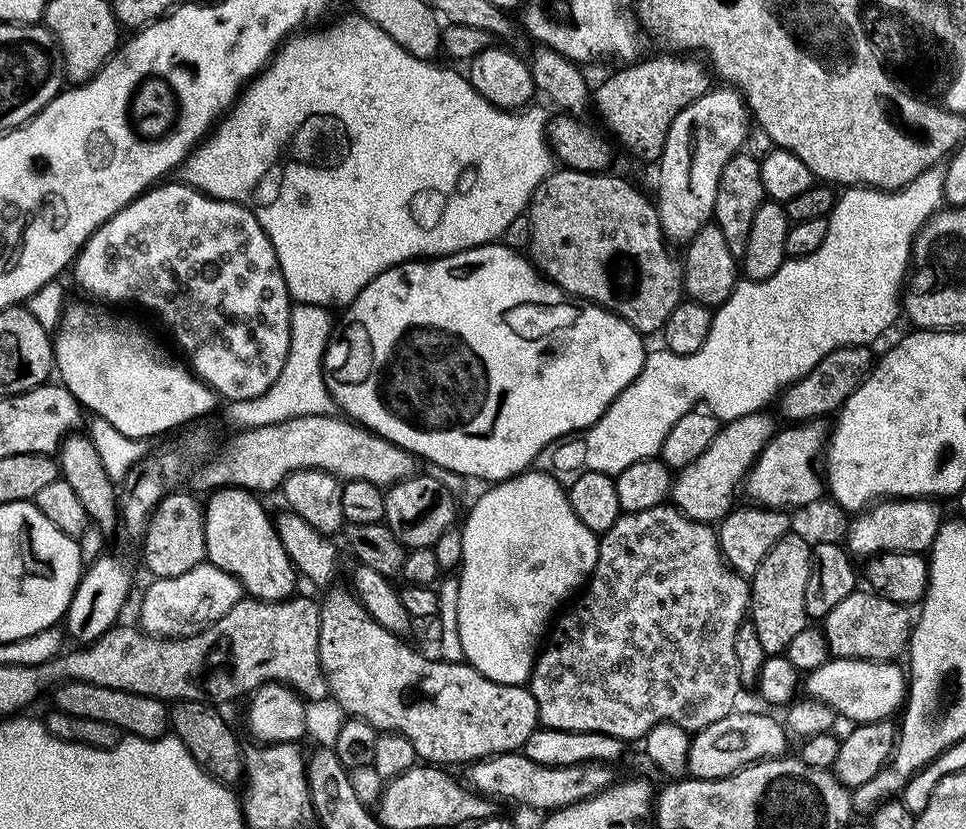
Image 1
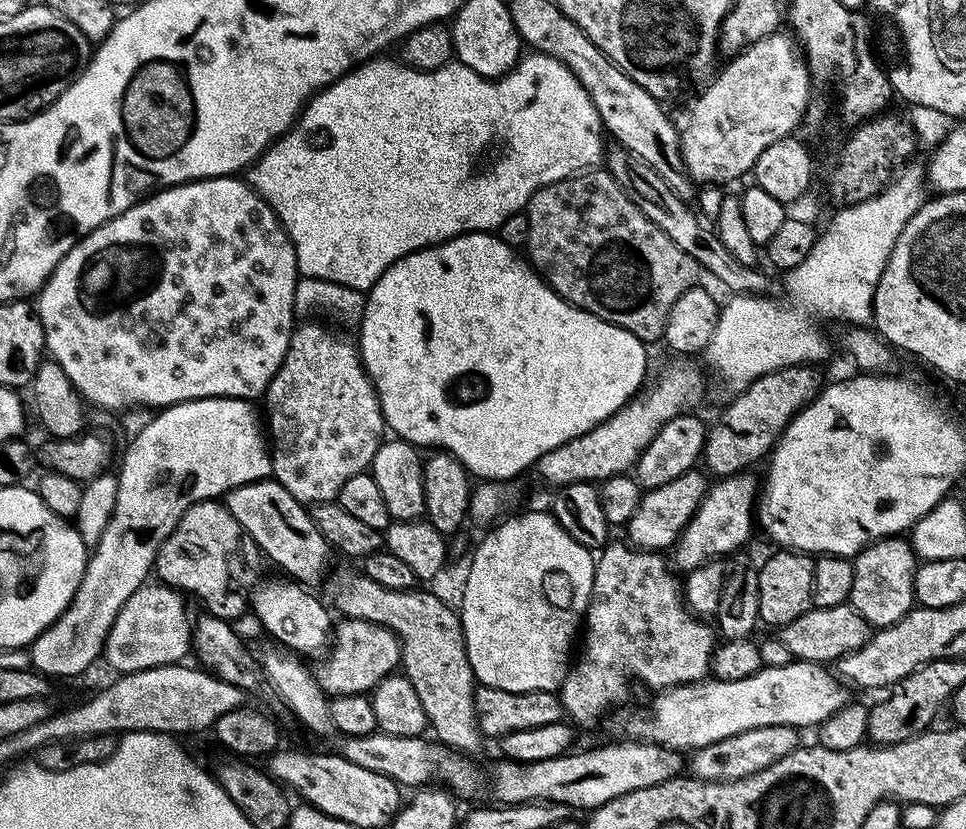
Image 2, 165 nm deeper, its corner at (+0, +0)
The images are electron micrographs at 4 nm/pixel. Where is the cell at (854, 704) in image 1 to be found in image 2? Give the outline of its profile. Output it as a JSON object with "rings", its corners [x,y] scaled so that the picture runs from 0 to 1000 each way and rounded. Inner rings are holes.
{"rings":[[[821,795],[814,803],[788,805],[786,811],[776,813],[776,818],[730,818],[723,825],[688,830],[676,838],[679,841],[675,844],[671,864],[647,866],[645,887],[663,895],[683,897],[687,902],[719,905],[747,895],[772,881],[785,881],[789,876],[841,881],[880,844],[879,831],[857,809],[852,801]]]}

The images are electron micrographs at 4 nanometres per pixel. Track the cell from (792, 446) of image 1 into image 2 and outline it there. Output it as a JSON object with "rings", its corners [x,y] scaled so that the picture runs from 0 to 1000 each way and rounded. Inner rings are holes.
{"rings":[[[771,567],[758,574],[746,574],[734,587],[718,625],[714,625],[694,666],[695,679],[705,691],[716,690],[733,676],[753,672],[753,666],[760,665],[765,656],[777,649],[781,619],[785,613],[785,574],[783,579],[781,571]]]}

